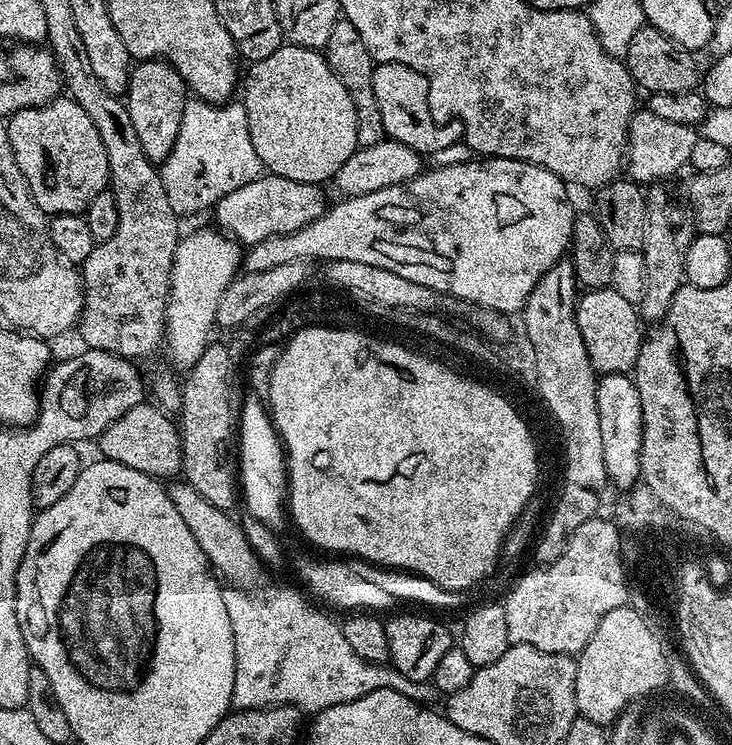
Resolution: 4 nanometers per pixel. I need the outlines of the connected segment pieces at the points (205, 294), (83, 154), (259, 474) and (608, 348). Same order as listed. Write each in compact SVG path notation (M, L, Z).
M212 226L200 228L189 236L187 233L176 247L166 310L166 352L172 355L174 363L181 364L181 369L191 368L208 349L213 339L212 328L217 327L218 302L222 302L226 286L236 279L241 268L241 245Z
M57 98L40 108L18 110L7 117L6 127L18 170L22 170L34 202L49 217L65 216L71 212L83 213L89 202L109 187L106 146L102 146L102 137L94 127L94 122L90 122L90 114L86 114L78 102L71 98Z
M247 393L244 404L241 403L238 414L238 476L242 502L246 504L247 513L258 518L272 531L280 532L284 526L287 503L287 455L279 432L261 400L256 393Z
M611 286L593 288L585 291L576 302L576 321L582 334L582 342L586 342L586 350L590 354L590 362L597 373L609 372L631 373L636 366L642 343L640 324L642 317L637 305L626 302L622 294L618 294Z

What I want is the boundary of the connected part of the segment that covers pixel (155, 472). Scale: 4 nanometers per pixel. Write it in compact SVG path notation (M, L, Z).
M141 402L122 418L118 418L98 437L99 455L105 460L113 460L122 466L144 472L147 476L165 478L181 471L184 466L184 455L180 445L180 429L177 421L163 408L152 402Z

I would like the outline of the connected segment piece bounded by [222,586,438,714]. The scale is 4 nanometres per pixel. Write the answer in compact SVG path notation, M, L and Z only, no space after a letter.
M228 586L224 588L222 594L222 602L226 602L226 615L230 617L230 630L234 633L234 690L232 691L232 708L236 710L247 710L249 708L273 708L276 704L290 704L294 708L299 708L305 713L315 714L326 710L330 706L338 706L342 702L354 702L358 698L362 698L366 694L370 694L374 690L382 690L390 688L396 693L402 694L404 697L410 698L416 703L430 704L434 698L437 699L438 693L431 681L426 683L411 682L402 674L398 674L395 668L385 666L383 664L371 664L362 658L358 658L358 654L354 654L350 642L346 642L346 634L342 634L340 624L332 621L327 616L323 607L317 606L303 591L295 592L292 588L276 588L273 592L256 592L260 590L249 590L239 586Z

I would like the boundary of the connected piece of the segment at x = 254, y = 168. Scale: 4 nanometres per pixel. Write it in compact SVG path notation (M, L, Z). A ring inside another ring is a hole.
M189 99L188 105L184 108L182 114L182 130L178 130L178 142L174 142L174 150L170 150L170 154L159 165L160 177L162 178L162 186L166 186L166 198L170 198L170 210L174 210L177 218L185 218L184 216L196 216L203 208L211 209L218 203L223 196L230 194L230 190L238 190L238 186L246 186L246 182L254 182L262 175L262 165L258 154L254 151L254 142L250 142L250 126L246 122L246 110L243 103L229 102L226 104L208 104L205 100Z

